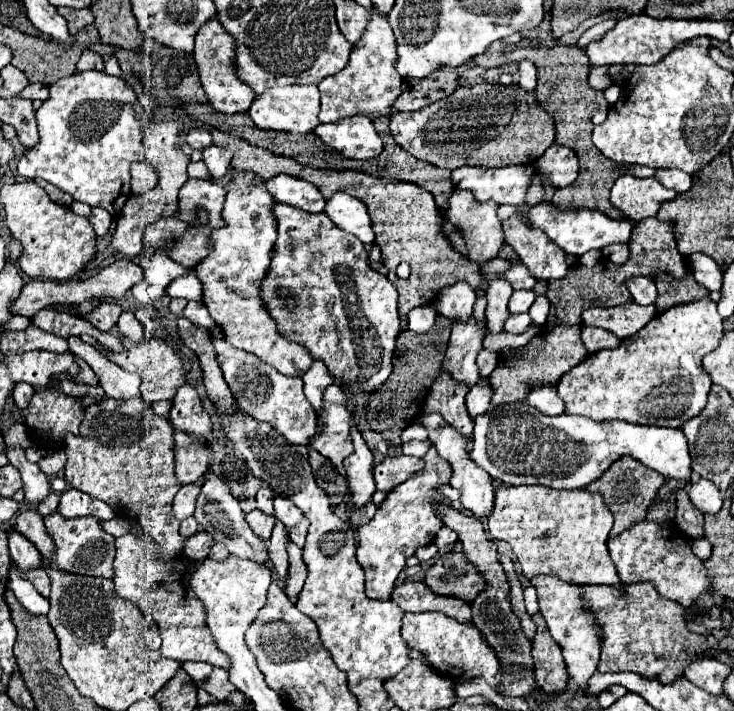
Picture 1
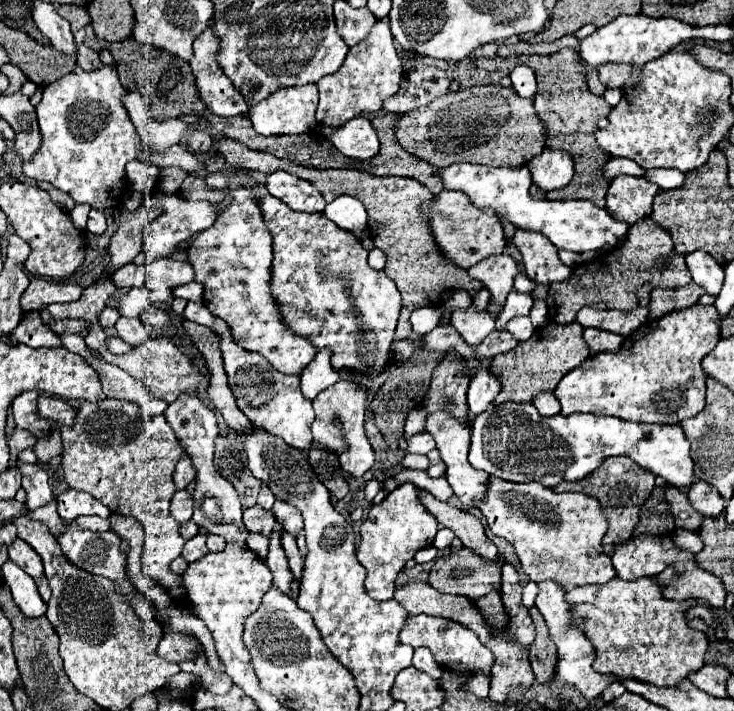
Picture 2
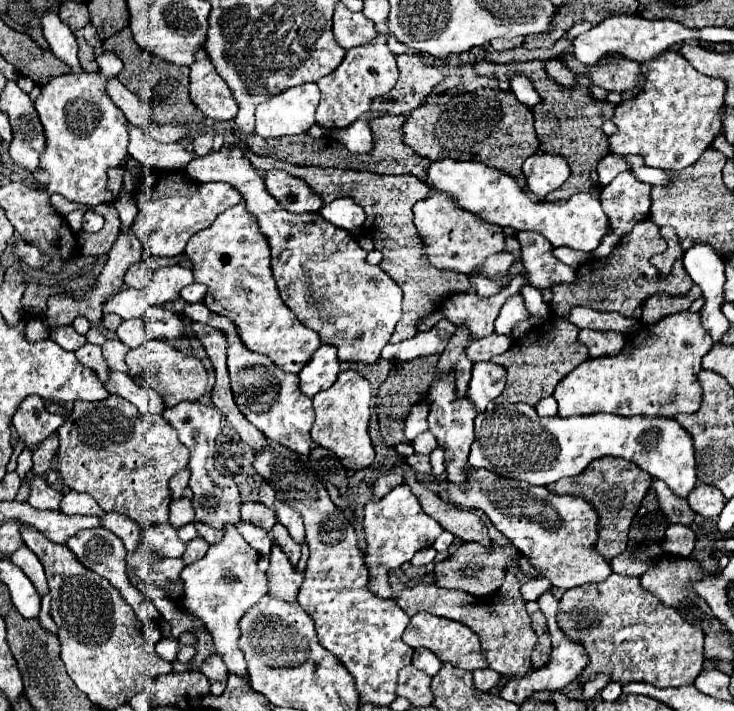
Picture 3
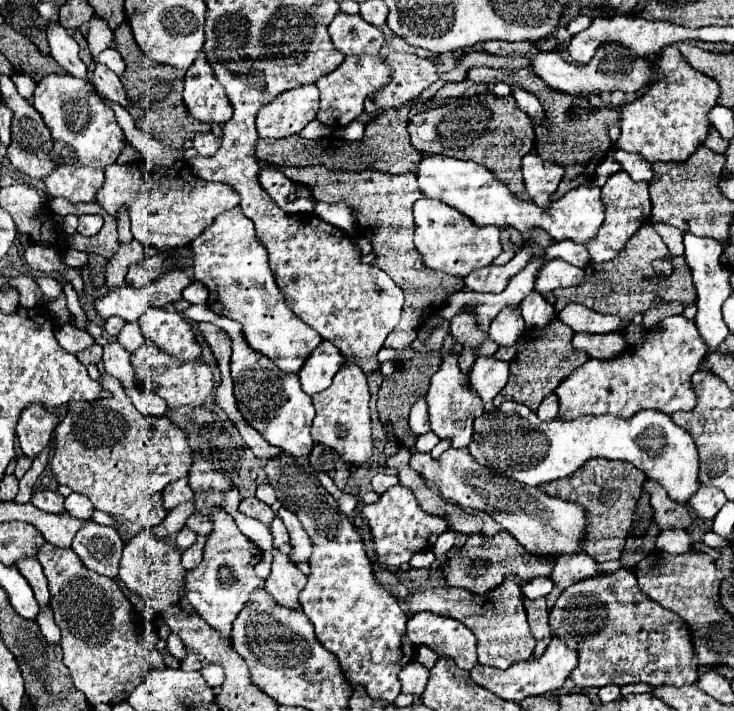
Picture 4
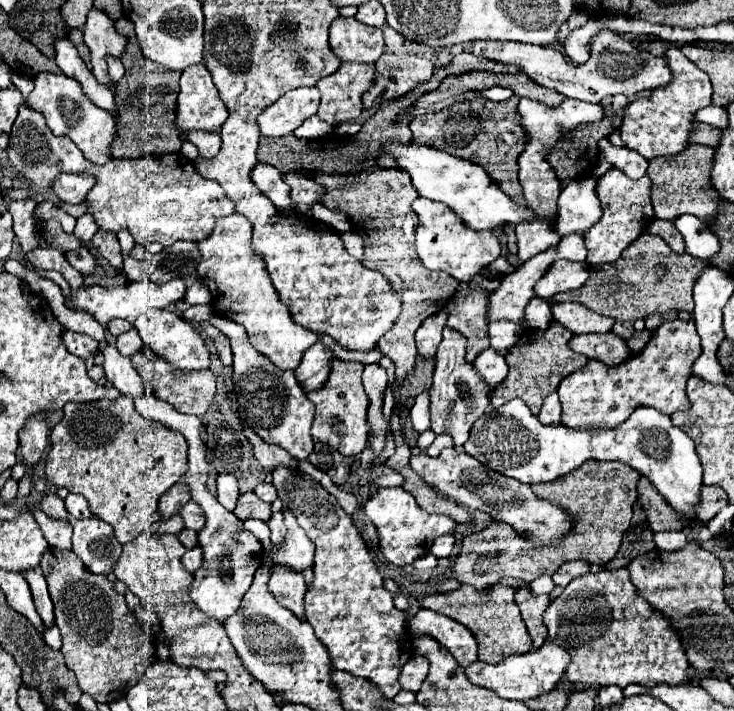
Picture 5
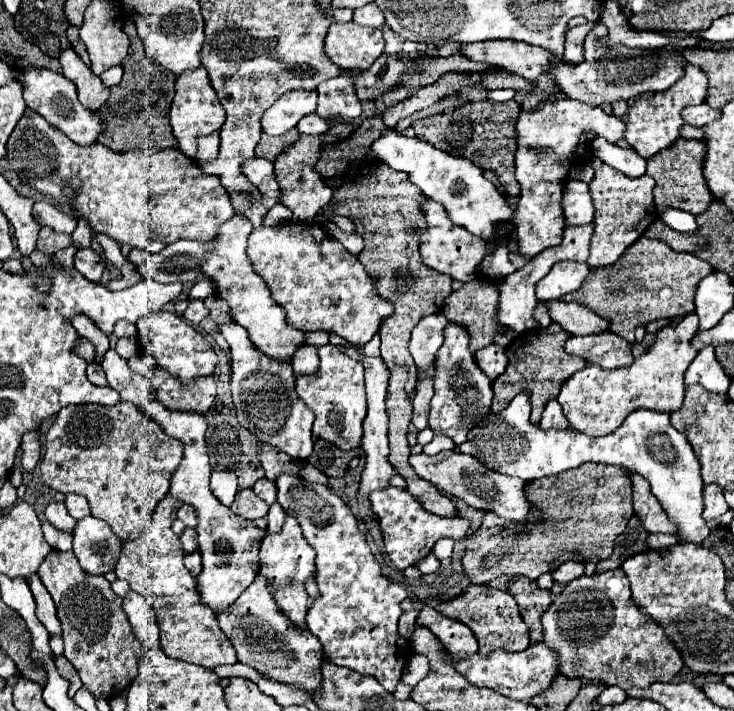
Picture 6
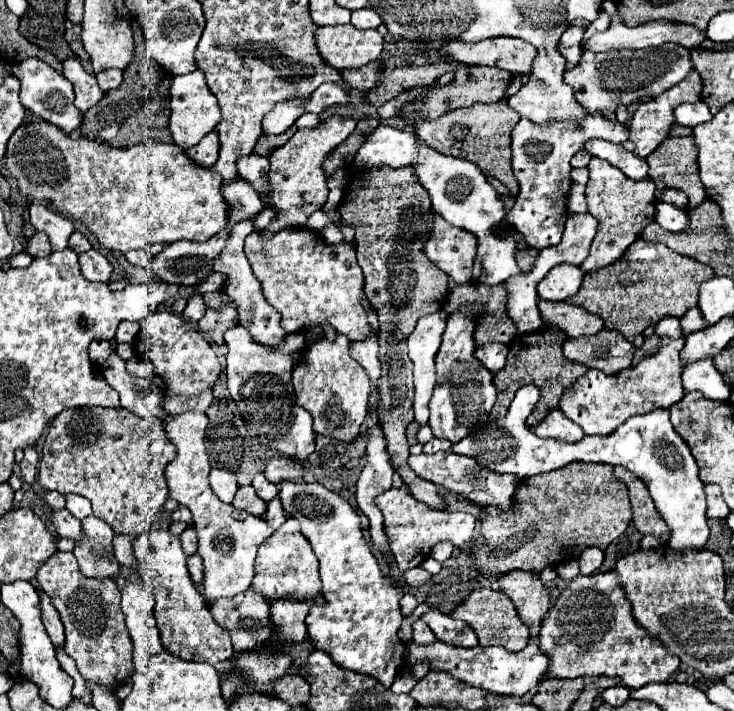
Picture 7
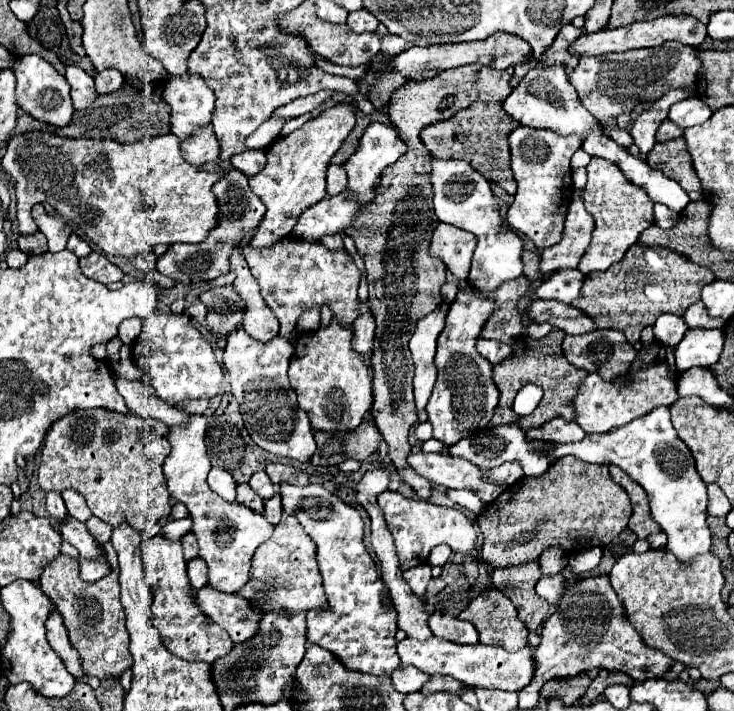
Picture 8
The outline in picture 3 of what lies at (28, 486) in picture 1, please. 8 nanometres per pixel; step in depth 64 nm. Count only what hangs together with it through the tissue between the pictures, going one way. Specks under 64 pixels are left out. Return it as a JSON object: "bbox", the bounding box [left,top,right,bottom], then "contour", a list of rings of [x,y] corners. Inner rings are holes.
{"bbox":[26,472,62,510],"contour":[[[30,472],[26,474],[26,478],[30,478],[30,498],[28,504],[40,510],[58,510],[60,508],[60,500],[62,500],[62,492],[52,490],[46,480],[42,476],[32,476]]]}

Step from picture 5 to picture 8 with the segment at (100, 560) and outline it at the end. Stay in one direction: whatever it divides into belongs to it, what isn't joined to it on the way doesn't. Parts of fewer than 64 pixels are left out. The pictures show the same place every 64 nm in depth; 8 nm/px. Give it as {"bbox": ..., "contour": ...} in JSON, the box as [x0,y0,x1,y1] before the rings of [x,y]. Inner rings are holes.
{"bbox":[80,516,112,582],"contour":[[[92,516],[92,518],[86,522],[86,526],[88,526],[88,530],[92,532],[92,536],[94,536],[100,544],[104,544],[104,542],[108,542],[108,540],[110,540],[112,526],[110,526],[110,524],[106,524],[104,520],[100,520],[100,518]],[[80,558],[80,578],[84,582],[96,582],[104,578],[110,572],[110,566],[106,562],[90,562]]]}

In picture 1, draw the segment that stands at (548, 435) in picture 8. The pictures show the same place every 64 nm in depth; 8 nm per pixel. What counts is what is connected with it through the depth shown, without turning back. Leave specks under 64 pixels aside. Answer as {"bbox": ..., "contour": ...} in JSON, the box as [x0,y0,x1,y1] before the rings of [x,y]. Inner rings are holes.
{"bbox":[526,386,564,416],"contour":[[[542,386],[542,388],[534,388],[526,402],[534,408],[538,408],[542,414],[546,416],[560,416],[564,412],[564,402],[560,402],[558,394],[556,394],[556,386]]]}

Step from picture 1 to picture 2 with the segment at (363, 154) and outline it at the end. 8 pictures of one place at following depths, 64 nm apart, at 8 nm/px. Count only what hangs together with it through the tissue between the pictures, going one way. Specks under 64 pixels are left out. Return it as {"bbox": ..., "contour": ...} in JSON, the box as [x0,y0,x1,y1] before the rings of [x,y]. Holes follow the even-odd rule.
{"bbox":[320,118,378,158],"contour":[[[354,118],[340,128],[320,126],[320,132],[344,154],[352,158],[370,158],[378,152],[378,136],[368,118]]]}

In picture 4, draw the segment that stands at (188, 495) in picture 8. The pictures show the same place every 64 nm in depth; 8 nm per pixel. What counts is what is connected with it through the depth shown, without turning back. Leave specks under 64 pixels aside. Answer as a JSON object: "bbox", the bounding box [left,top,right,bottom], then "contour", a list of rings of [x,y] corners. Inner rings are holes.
{"bbox":[126,388,262,638],"contour":[[[130,388],[130,390],[126,390],[126,394],[130,396],[132,404],[144,416],[156,416],[156,418],[160,418],[160,416],[166,416],[168,414],[166,400],[160,398],[152,390],[146,390],[146,388]],[[224,508],[212,510],[210,520],[212,532],[206,536],[204,560],[194,570],[188,570],[186,576],[186,598],[210,626],[214,626],[224,638],[230,638],[232,620],[248,604],[252,590],[262,584],[254,574],[254,566],[260,562],[262,550],[238,530],[234,518],[228,516]]]}

